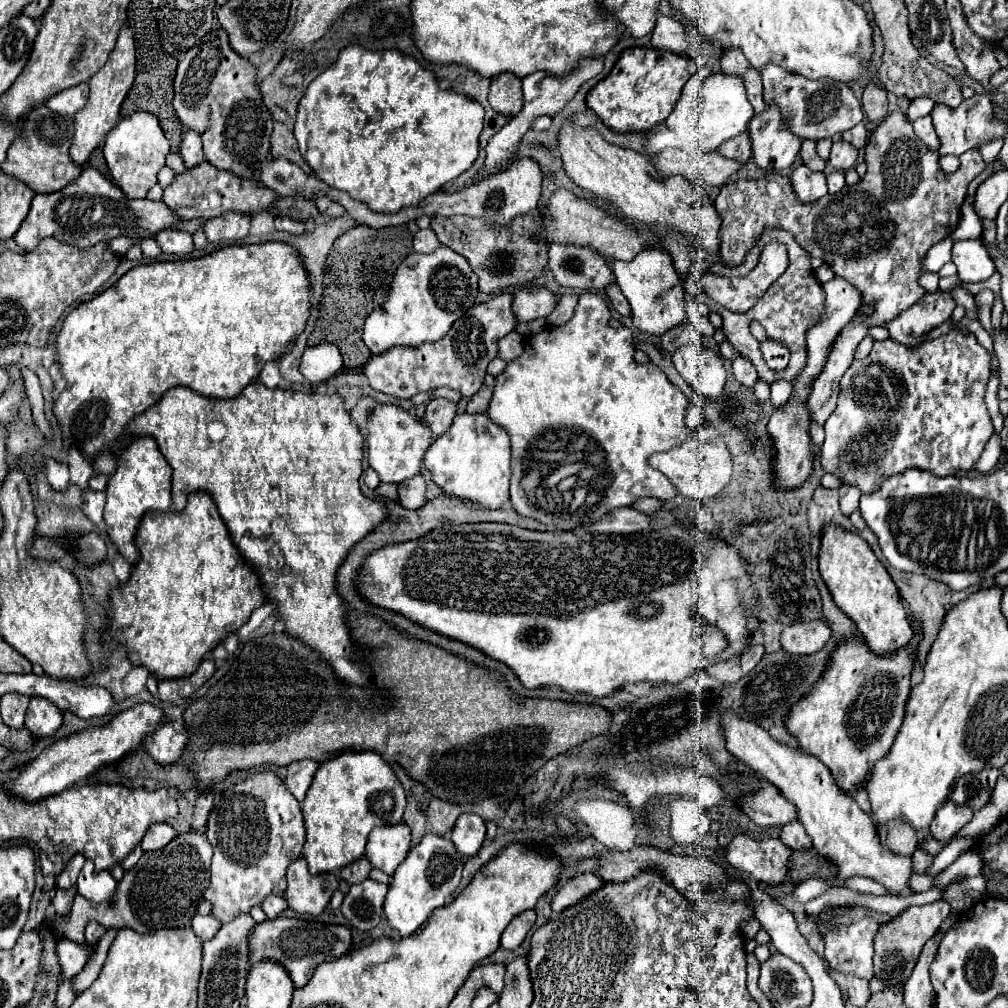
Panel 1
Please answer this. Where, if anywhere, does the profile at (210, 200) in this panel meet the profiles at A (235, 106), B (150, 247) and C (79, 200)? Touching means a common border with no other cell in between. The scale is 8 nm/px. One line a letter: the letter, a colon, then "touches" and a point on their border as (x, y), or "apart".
A: touches (228, 170)
B: apart
C: touches (171, 209)

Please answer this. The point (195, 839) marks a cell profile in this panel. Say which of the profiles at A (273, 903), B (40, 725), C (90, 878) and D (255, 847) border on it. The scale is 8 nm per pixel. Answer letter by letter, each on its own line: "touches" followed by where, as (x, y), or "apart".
A: apart
B: apart
C: touches (99, 903)
D: touches (210, 862)

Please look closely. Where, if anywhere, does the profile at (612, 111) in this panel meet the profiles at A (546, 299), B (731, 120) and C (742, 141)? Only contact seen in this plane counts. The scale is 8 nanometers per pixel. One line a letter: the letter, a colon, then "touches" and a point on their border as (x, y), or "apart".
A: apart
B: touches (672, 110)
C: apart

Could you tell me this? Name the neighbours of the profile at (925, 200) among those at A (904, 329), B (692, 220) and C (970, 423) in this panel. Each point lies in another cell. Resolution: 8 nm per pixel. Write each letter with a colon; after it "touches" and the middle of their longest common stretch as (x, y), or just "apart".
A: touches (905, 309)
B: touches (719, 225)
C: touches (838, 392)

